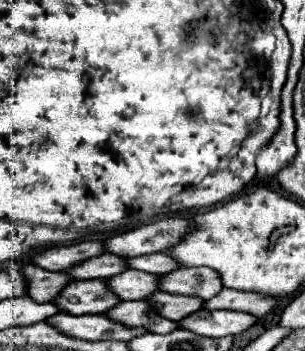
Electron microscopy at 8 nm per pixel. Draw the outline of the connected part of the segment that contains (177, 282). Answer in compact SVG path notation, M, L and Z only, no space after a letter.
M201 266L201 268L179 268L175 272L169 272L167 276L161 276L159 288L171 294L187 294L209 300L215 296L215 292L221 292L225 286L215 270Z

